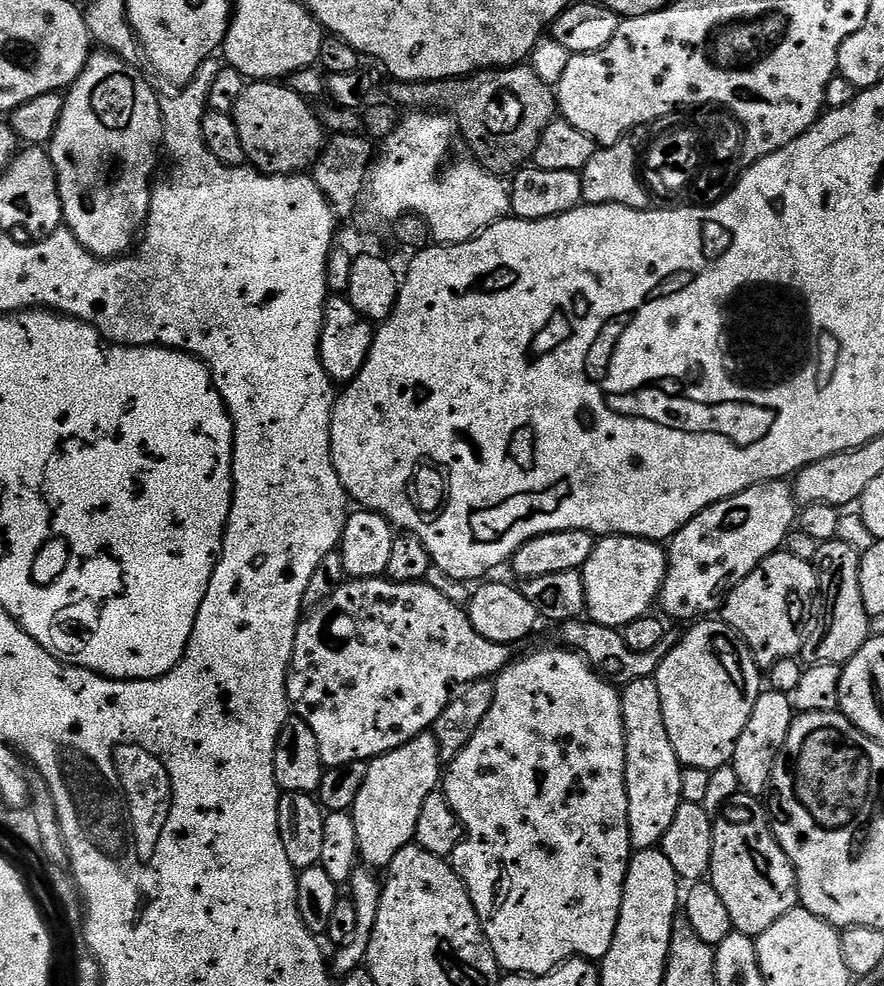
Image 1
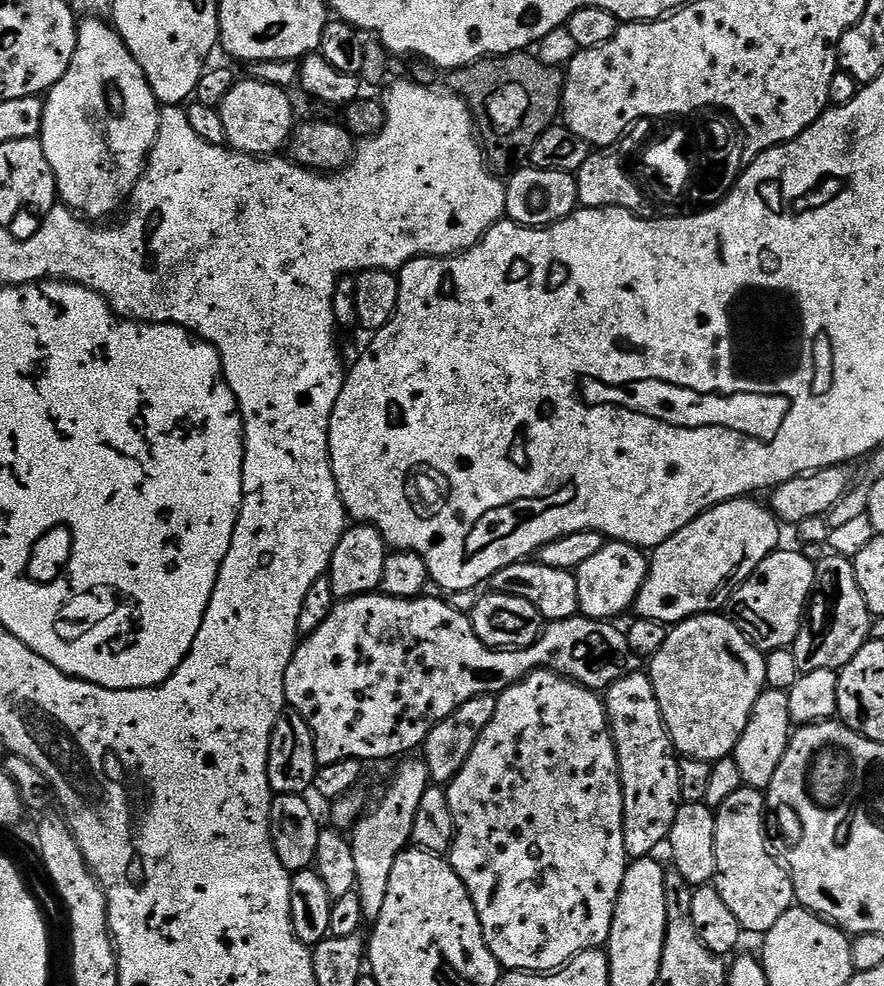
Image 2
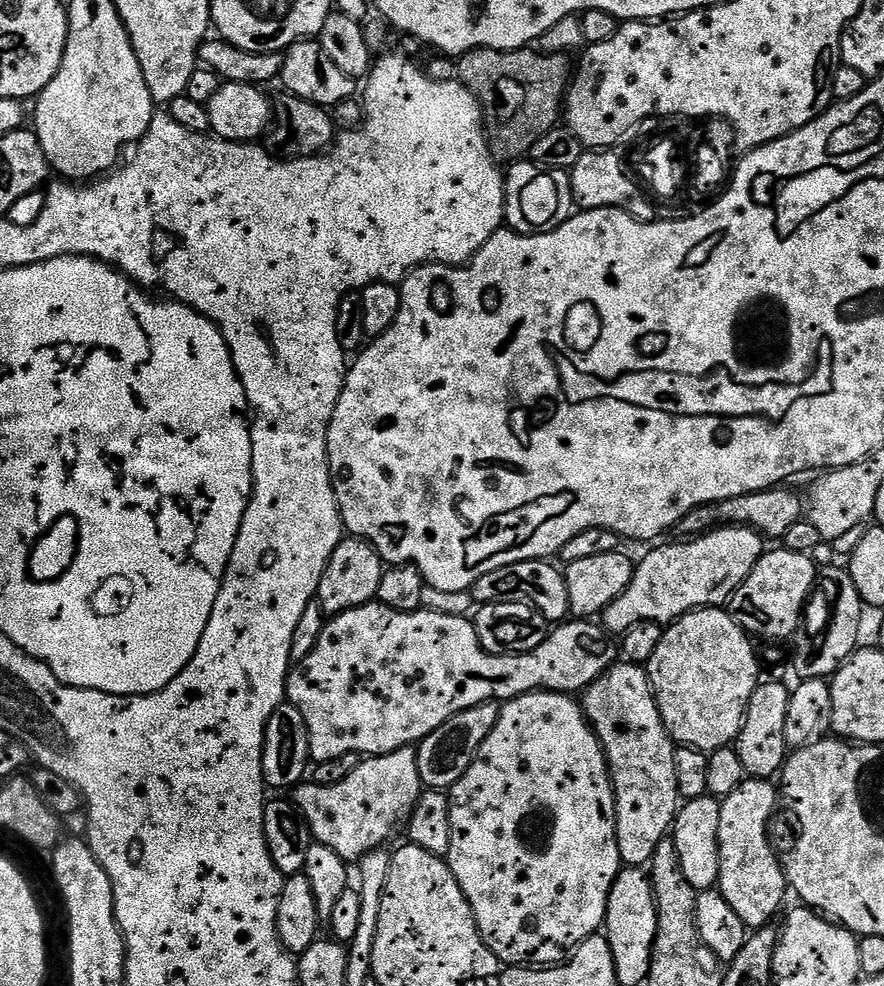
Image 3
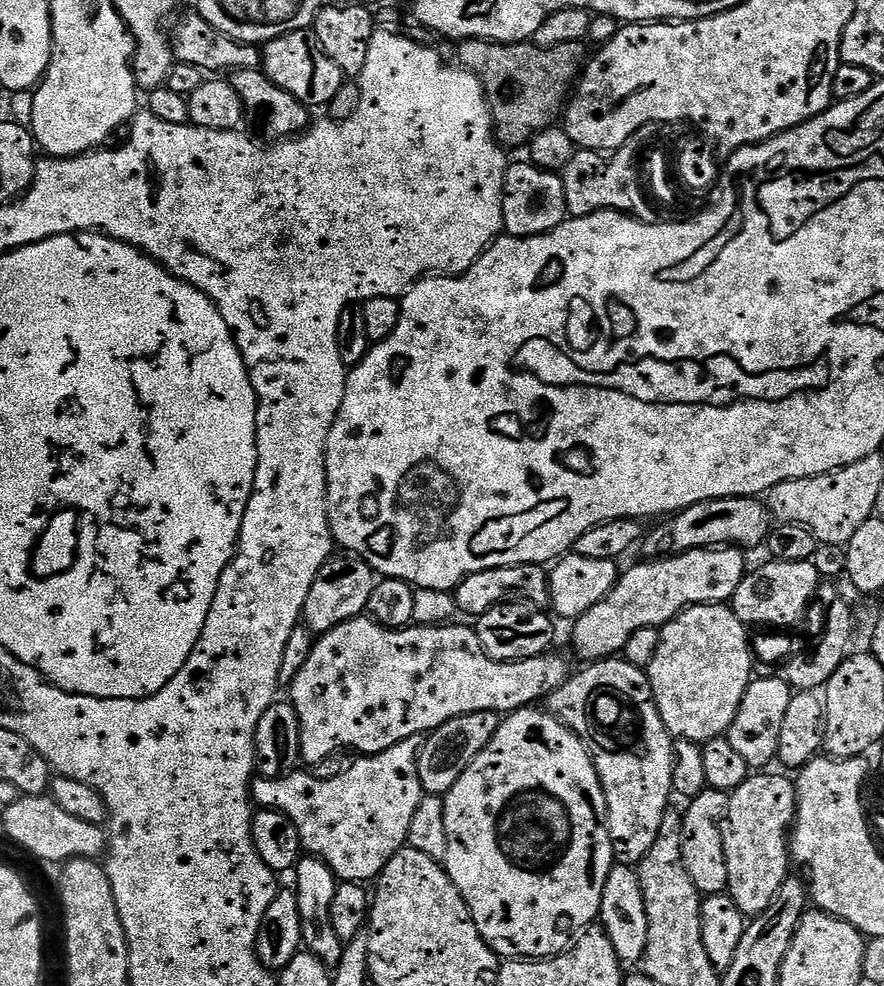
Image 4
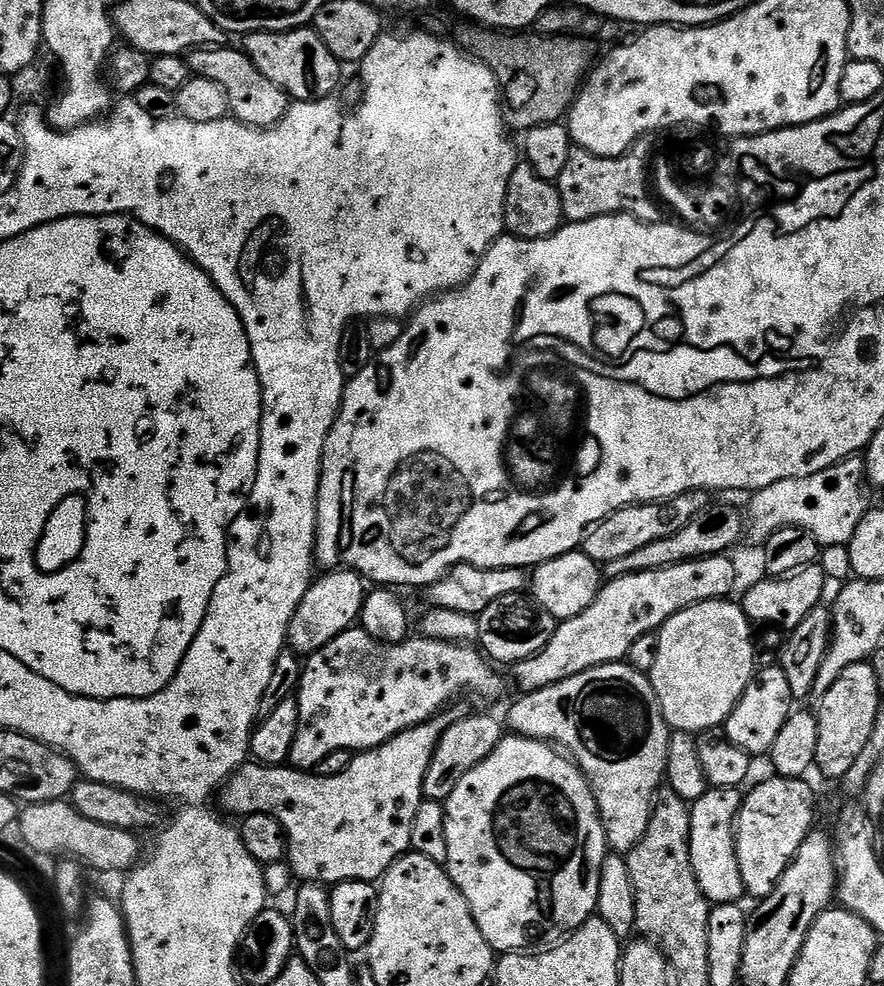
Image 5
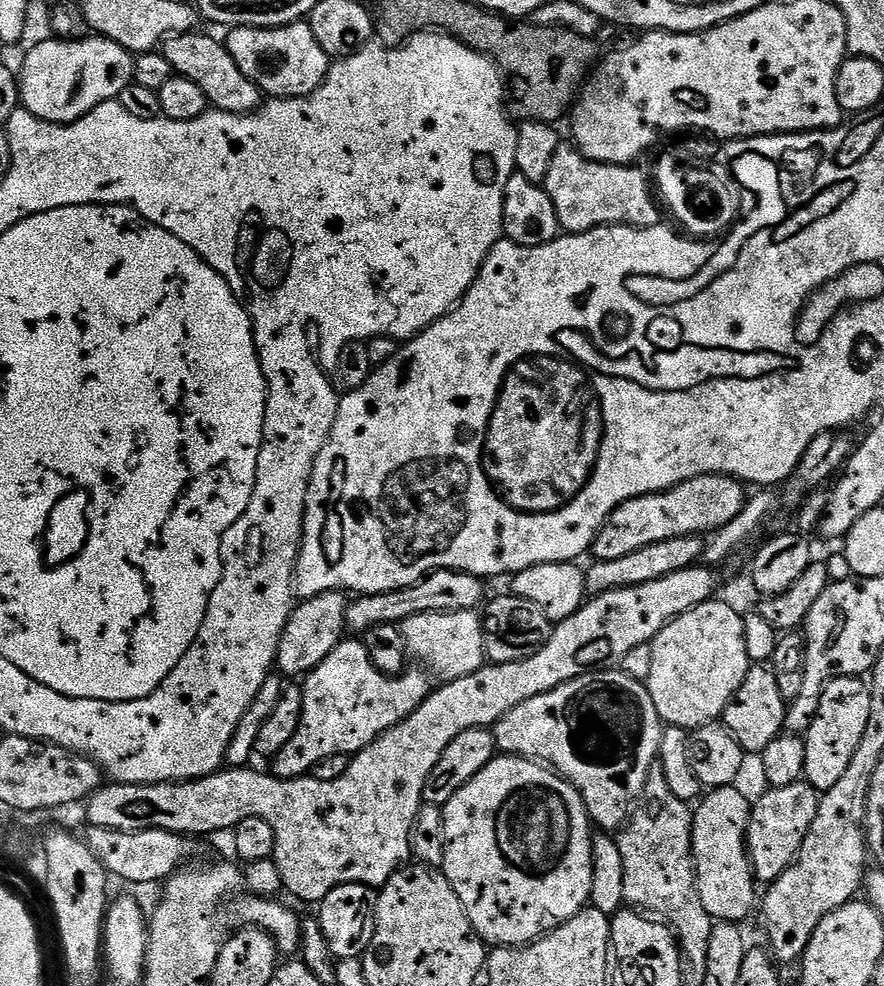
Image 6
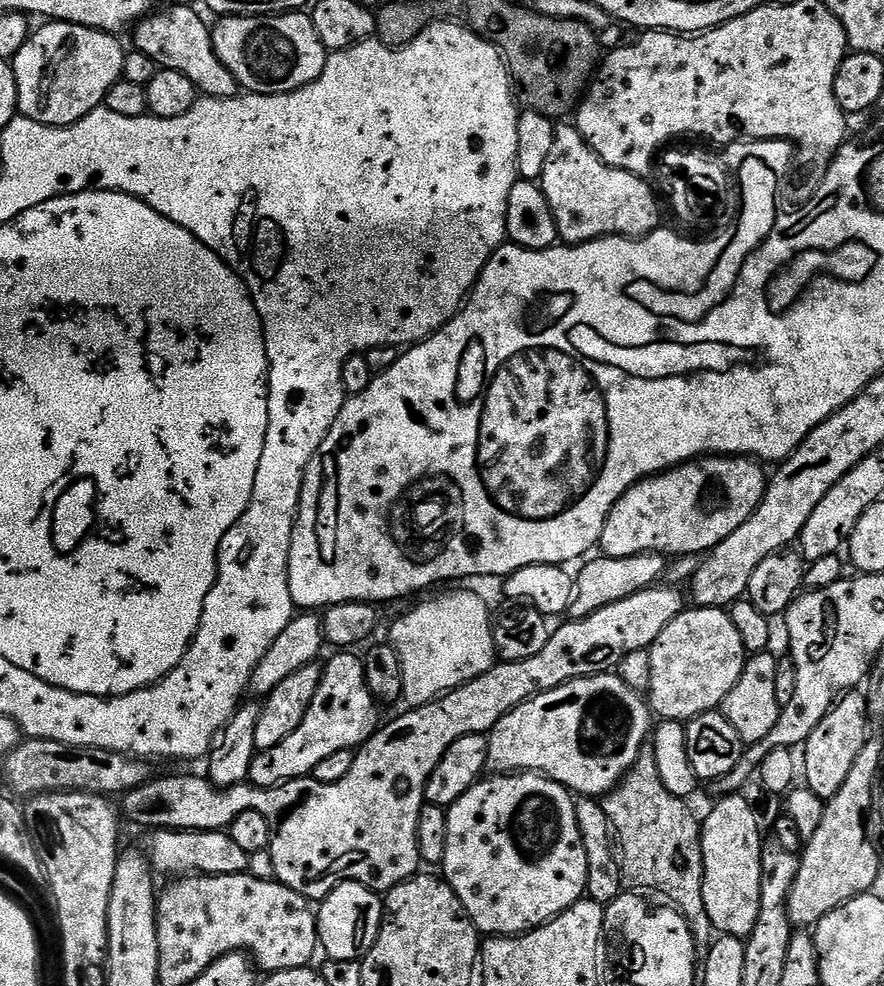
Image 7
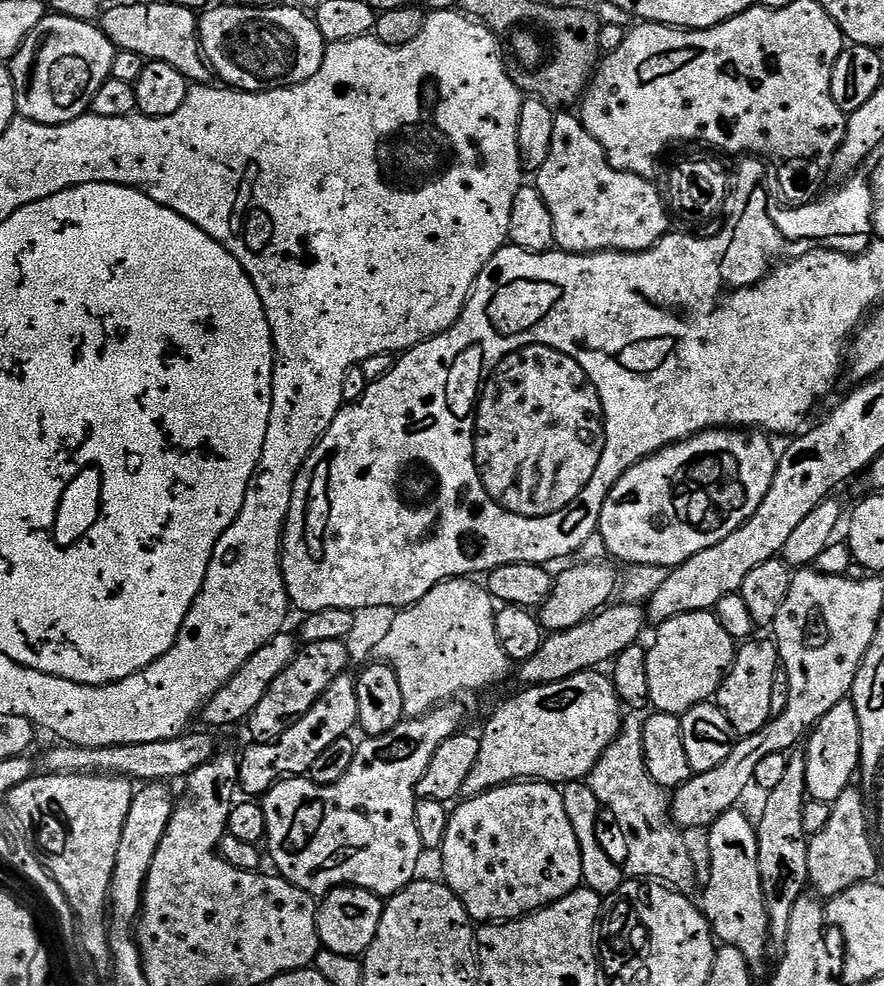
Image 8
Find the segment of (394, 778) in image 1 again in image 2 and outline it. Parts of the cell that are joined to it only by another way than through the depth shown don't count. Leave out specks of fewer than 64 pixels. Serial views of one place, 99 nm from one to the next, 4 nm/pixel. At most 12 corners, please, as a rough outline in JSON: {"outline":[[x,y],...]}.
{"outline":[[416,758],[350,832],[365,921],[375,922],[390,870],[409,847],[430,786]]}

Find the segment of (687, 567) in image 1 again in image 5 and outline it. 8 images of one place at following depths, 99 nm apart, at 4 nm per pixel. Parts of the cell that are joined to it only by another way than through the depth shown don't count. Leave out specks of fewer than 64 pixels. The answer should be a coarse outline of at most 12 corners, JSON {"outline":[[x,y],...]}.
{"outline":[[724,554],[609,579],[519,665],[527,691],[623,661],[674,613],[731,597]]}

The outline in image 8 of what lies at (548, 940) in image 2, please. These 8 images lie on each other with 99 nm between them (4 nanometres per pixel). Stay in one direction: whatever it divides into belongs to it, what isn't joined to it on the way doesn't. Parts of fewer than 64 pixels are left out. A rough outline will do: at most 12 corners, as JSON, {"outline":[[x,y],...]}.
{"outline":[[564,793],[457,803],[438,856],[473,921],[581,887]]}

